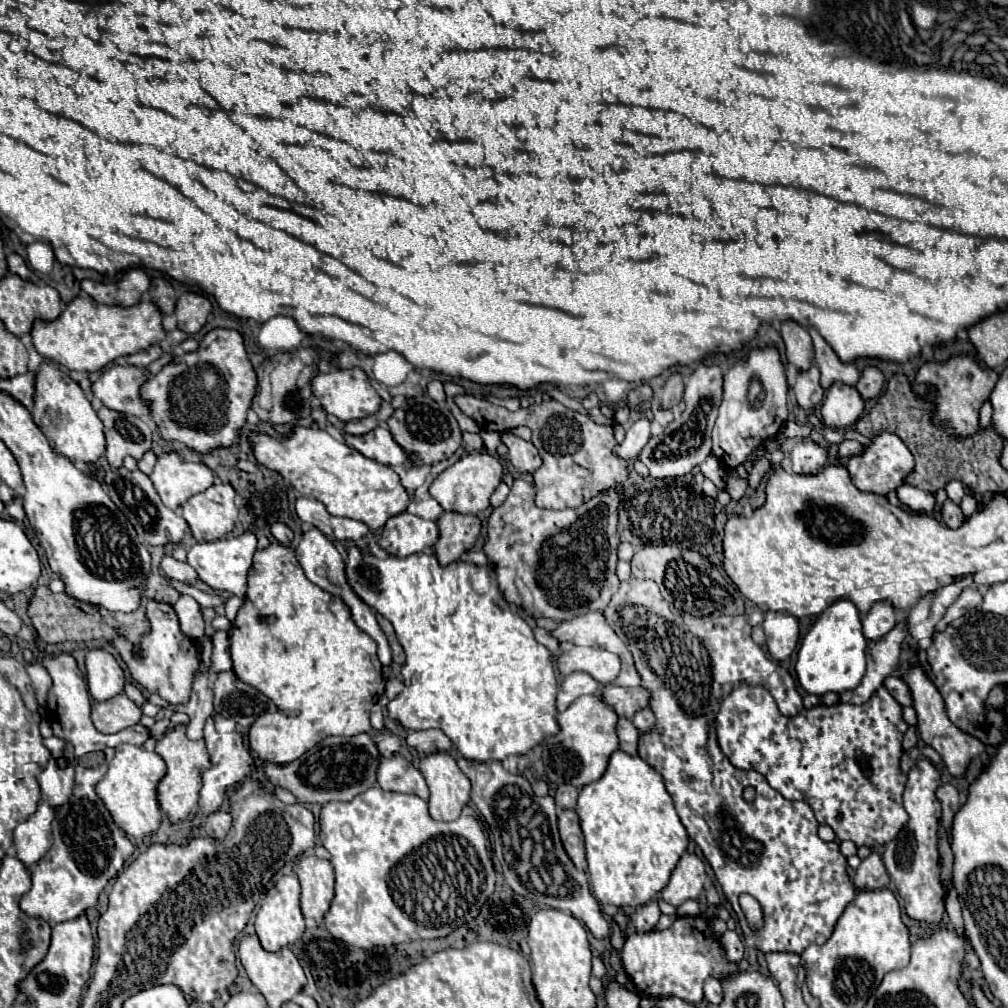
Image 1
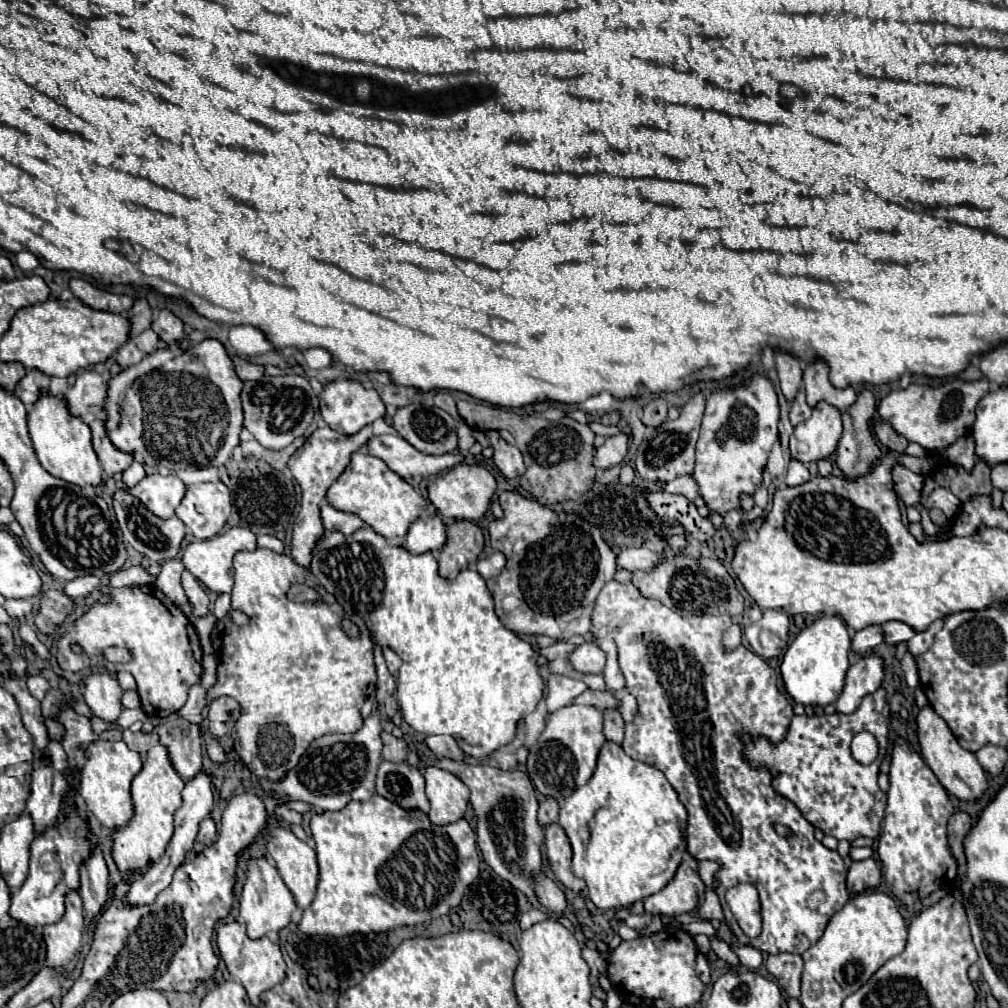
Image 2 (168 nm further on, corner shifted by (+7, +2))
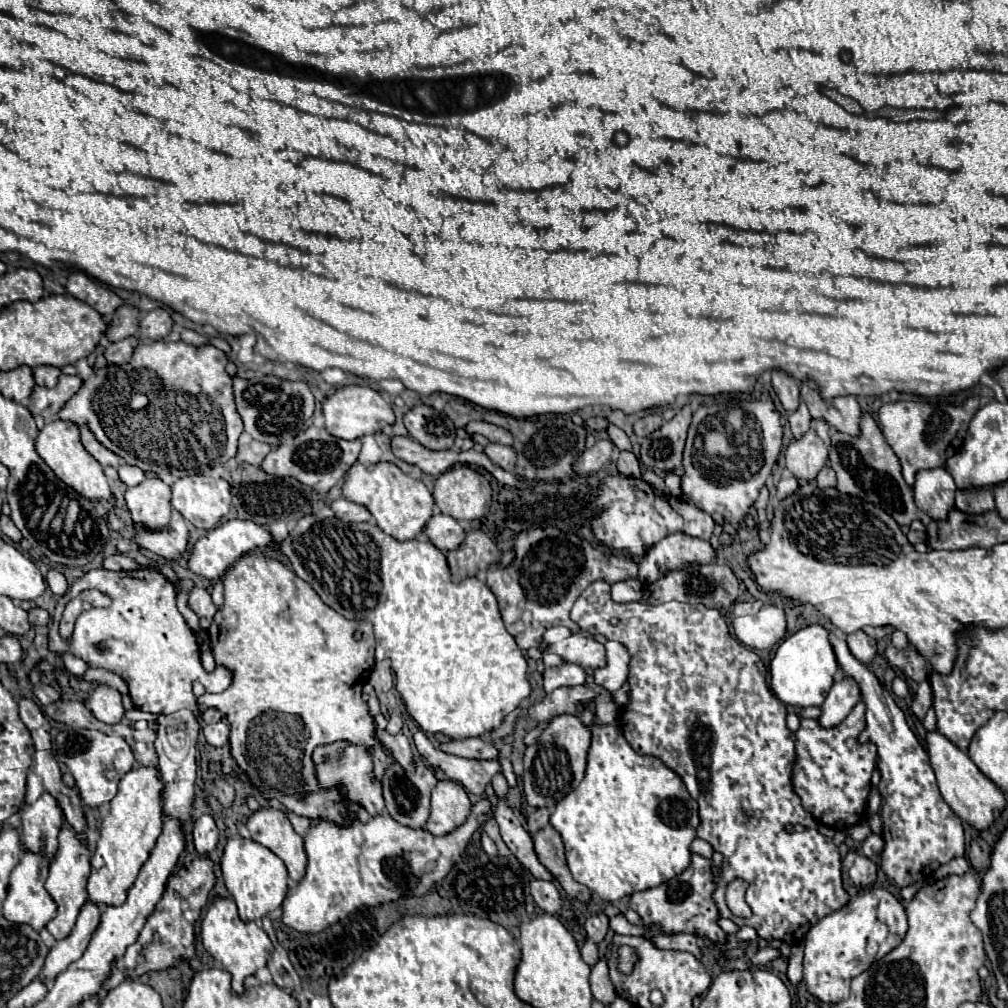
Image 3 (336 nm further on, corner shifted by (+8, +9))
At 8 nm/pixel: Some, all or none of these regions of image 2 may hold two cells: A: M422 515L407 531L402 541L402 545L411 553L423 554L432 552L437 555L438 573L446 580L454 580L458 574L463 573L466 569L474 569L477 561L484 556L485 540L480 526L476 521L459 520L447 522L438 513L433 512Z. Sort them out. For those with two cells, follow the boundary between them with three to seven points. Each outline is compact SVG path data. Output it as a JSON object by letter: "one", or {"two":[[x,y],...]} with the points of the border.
{"A":{"two":[[448,523],[446,525],[446,541],[437,554]]}}

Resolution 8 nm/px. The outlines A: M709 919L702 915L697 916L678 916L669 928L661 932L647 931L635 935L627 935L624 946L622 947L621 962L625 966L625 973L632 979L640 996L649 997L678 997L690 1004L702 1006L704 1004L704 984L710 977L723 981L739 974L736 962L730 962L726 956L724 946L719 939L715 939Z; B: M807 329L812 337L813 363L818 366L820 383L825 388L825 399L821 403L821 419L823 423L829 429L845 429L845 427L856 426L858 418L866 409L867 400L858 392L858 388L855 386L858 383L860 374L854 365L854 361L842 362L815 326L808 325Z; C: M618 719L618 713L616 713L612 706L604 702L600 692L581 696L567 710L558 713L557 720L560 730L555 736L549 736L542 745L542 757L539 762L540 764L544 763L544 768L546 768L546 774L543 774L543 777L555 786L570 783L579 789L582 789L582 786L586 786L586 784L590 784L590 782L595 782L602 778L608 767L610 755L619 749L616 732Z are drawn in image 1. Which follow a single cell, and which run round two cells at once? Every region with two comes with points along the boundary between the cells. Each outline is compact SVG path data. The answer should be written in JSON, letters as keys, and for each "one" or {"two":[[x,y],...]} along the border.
{"A":"one","B":{"two":[[854,385],[836,381],[827,391]]},"C":"one"}

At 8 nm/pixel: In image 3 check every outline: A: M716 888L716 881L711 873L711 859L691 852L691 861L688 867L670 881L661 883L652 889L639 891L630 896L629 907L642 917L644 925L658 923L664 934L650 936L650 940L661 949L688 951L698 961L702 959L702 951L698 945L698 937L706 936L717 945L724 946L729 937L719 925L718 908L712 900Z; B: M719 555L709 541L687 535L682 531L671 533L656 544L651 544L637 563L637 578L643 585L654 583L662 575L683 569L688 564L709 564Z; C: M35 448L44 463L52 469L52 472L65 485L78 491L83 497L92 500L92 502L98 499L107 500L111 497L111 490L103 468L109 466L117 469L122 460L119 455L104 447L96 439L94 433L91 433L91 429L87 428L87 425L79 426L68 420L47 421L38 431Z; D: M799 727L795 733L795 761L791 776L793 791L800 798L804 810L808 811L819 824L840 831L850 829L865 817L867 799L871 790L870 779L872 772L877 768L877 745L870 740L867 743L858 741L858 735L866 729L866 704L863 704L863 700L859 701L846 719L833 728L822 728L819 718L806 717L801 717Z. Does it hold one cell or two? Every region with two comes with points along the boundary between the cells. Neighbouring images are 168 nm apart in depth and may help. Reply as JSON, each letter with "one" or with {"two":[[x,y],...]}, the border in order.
{"A":{"two":[[664,934],[687,932],[699,936]]},"B":"one","C":{"two":[[79,426],[79,437],[82,447],[103,467]]},"D":"one"}

